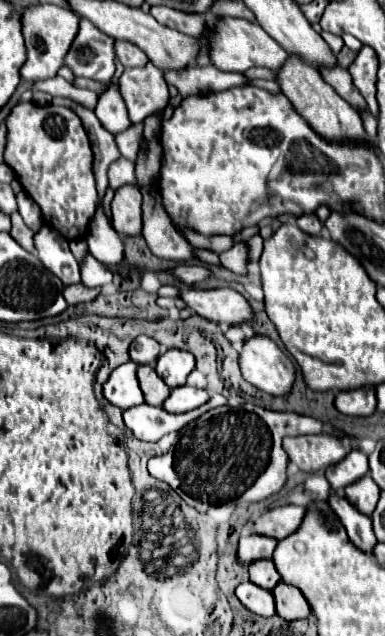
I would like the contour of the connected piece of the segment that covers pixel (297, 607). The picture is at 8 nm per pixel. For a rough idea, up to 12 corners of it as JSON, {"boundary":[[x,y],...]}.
{"boundary":[[279,582],[273,588],[277,614],[299,620],[311,612],[301,590]]}

